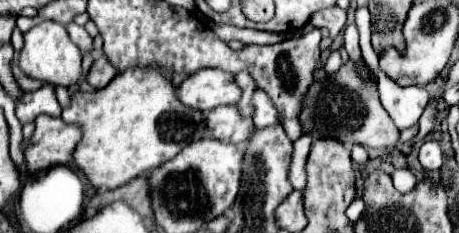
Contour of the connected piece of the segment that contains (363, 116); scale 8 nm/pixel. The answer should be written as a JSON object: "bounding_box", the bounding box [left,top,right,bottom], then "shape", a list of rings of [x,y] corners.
{"bounding_box":[301,61,409,151],"shape":[[[349,61],[335,75],[325,77],[311,85],[301,113],[303,133],[311,133],[315,139],[333,137],[343,143],[359,143],[363,147],[389,147],[395,145],[401,151],[409,151],[409,143],[399,143],[399,129],[379,101],[375,85],[365,85],[355,73],[355,65]]]}

